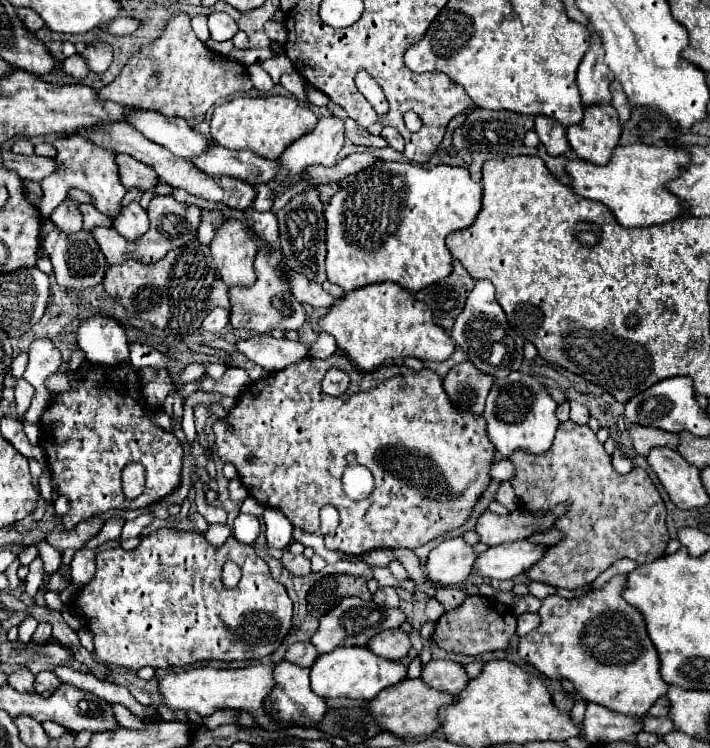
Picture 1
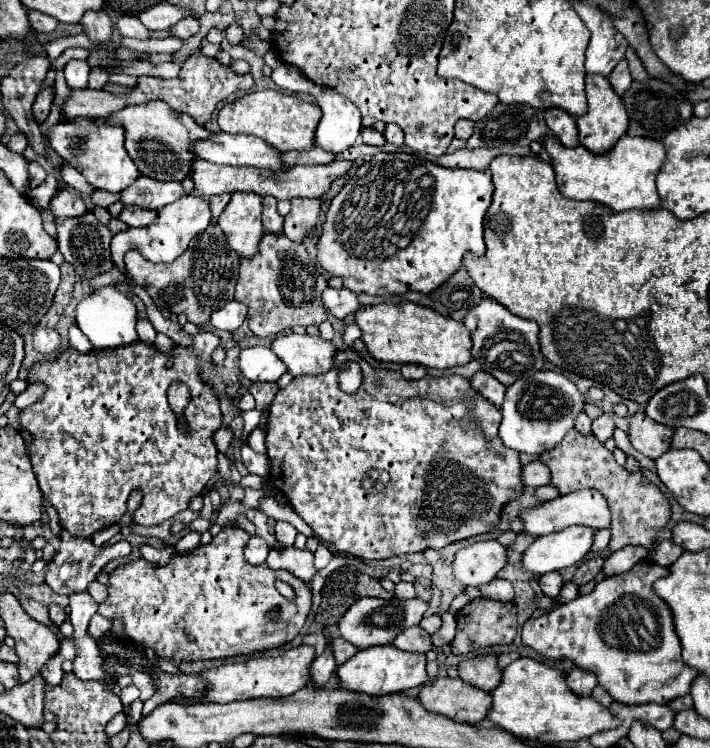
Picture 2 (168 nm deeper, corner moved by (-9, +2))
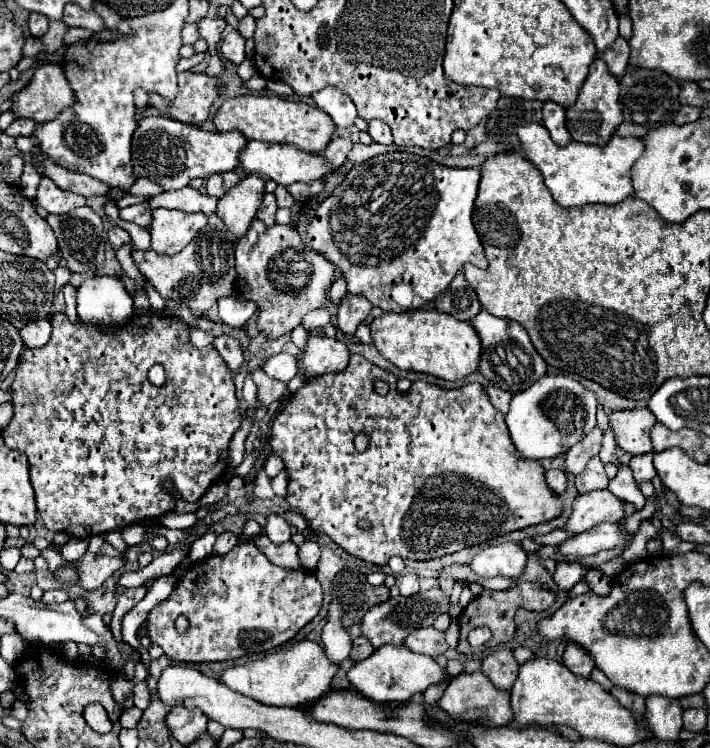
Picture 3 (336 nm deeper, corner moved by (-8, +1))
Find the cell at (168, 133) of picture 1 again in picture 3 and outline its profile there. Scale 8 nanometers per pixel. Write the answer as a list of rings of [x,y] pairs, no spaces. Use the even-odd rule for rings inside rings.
[[[248,141],[246,147],[238,155],[238,163],[246,173],[268,177],[268,179],[272,179],[284,187],[288,187],[296,181],[308,183],[308,181],[320,179],[332,171],[332,167],[328,165],[328,161],[322,159],[322,155],[304,153],[292,145],[274,145],[274,143],[264,143],[264,141]]]

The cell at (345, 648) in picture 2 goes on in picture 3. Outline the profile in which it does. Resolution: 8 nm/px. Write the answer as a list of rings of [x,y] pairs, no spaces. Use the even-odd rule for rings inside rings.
[[[356,637],[352,643],[352,651],[350,651],[350,659],[352,661],[362,661],[368,655],[372,655],[374,647],[370,645],[370,641],[366,641],[366,637]]]

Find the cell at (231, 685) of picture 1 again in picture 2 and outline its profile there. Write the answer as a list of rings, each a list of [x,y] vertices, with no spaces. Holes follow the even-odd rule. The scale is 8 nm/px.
[[[297,646],[285,650],[285,656],[277,658],[251,658],[237,664],[223,664],[219,668],[211,668],[201,672],[201,676],[209,682],[203,700],[227,704],[235,700],[253,700],[253,698],[285,698],[303,686],[309,684],[309,666],[315,660],[313,646]]]

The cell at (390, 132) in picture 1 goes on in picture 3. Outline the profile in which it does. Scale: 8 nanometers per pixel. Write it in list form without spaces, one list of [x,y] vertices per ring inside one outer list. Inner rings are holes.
[[[370,121],[368,123],[368,133],[376,143],[384,143],[384,145],[394,145],[394,137],[392,137],[392,129],[384,123],[384,121]]]

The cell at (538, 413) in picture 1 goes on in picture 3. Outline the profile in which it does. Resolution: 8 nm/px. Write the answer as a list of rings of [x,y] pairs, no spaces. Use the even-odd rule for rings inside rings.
[[[544,375],[536,385],[516,393],[506,415],[510,439],[516,451],[528,459],[558,457],[578,443],[596,425],[596,397],[578,381],[564,375]]]

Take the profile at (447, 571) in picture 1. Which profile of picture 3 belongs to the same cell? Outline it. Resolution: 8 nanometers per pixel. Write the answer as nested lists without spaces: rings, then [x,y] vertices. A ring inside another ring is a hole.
[[[500,543],[476,553],[470,563],[470,569],[478,577],[498,577],[498,575],[518,577],[524,571],[524,565],[526,565],[526,553],[522,545]]]

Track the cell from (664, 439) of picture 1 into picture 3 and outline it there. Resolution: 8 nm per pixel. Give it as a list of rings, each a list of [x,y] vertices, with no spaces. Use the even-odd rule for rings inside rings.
[[[646,407],[630,411],[614,411],[610,415],[610,425],[614,427],[618,447],[622,447],[632,455],[652,453],[650,431],[656,425],[656,417]]]

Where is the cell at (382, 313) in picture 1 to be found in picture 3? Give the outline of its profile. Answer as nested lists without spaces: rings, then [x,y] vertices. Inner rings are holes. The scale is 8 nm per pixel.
[[[416,309],[406,313],[384,313],[370,323],[372,341],[382,357],[406,371],[428,373],[446,381],[462,379],[478,371],[480,339],[470,323],[462,323],[440,311]]]

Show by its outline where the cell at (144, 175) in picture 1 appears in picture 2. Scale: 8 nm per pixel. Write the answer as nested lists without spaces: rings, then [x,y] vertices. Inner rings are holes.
[[[139,176],[127,190],[121,192],[121,202],[125,206],[139,206],[145,210],[159,210],[173,200],[187,196],[179,182],[157,182],[145,176]]]

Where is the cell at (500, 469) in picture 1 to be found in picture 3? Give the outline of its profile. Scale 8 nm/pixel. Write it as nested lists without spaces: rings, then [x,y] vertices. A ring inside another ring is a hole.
[[[550,469],[550,471],[544,473],[544,477],[546,477],[546,485],[548,485],[552,491],[560,493],[560,491],[566,489],[566,475],[564,475],[564,471],[560,471],[560,469]]]

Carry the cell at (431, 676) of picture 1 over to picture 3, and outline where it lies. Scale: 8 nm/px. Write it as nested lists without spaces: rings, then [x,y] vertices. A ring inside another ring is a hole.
[[[500,649],[492,655],[486,655],[482,659],[480,671],[496,685],[500,691],[508,691],[512,687],[512,681],[516,679],[518,663],[512,657],[510,649]]]

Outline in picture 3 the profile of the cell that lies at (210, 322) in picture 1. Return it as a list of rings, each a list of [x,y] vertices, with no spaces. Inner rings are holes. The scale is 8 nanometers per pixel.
[[[240,295],[224,297],[218,301],[218,319],[230,327],[242,327],[256,313],[256,305]]]

